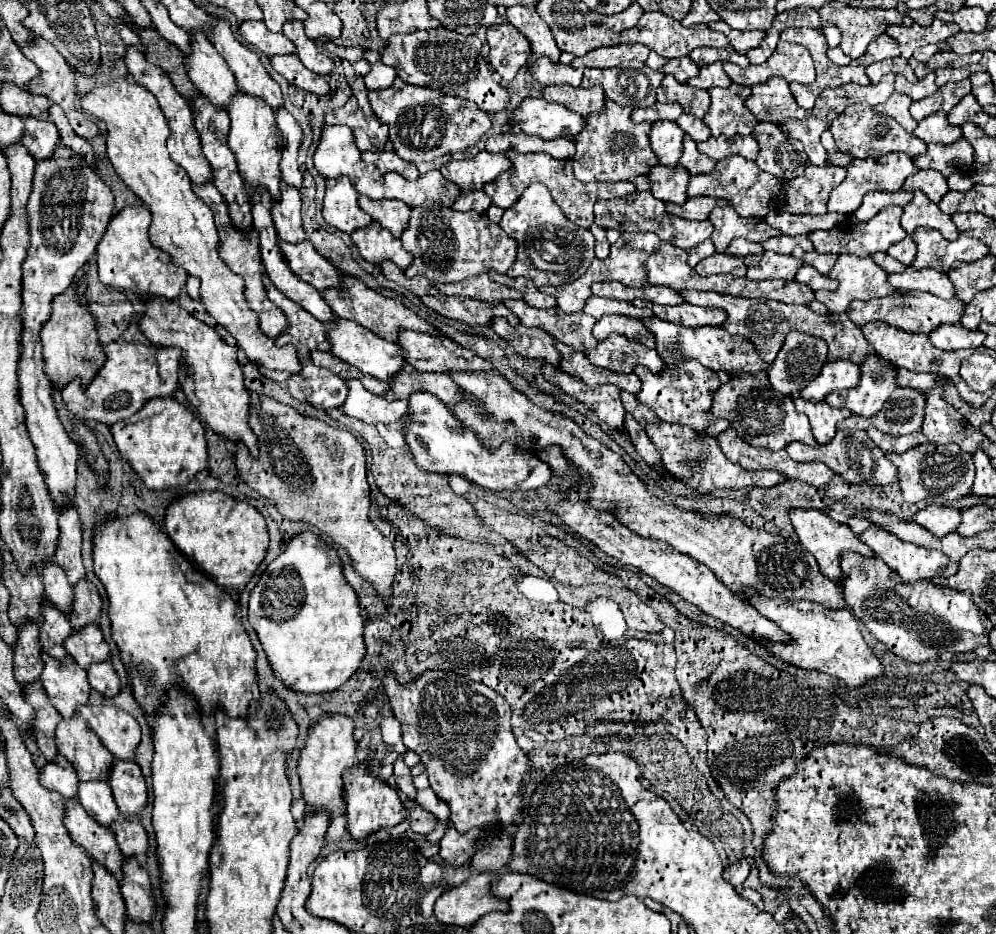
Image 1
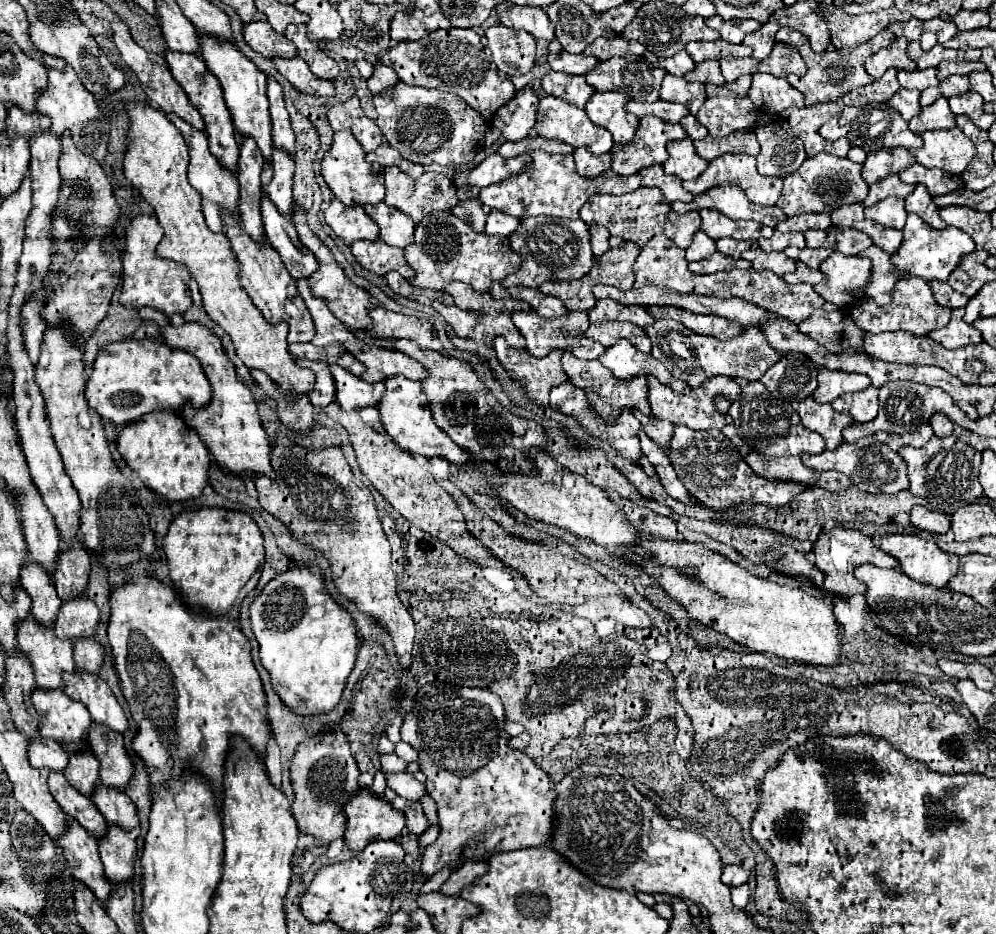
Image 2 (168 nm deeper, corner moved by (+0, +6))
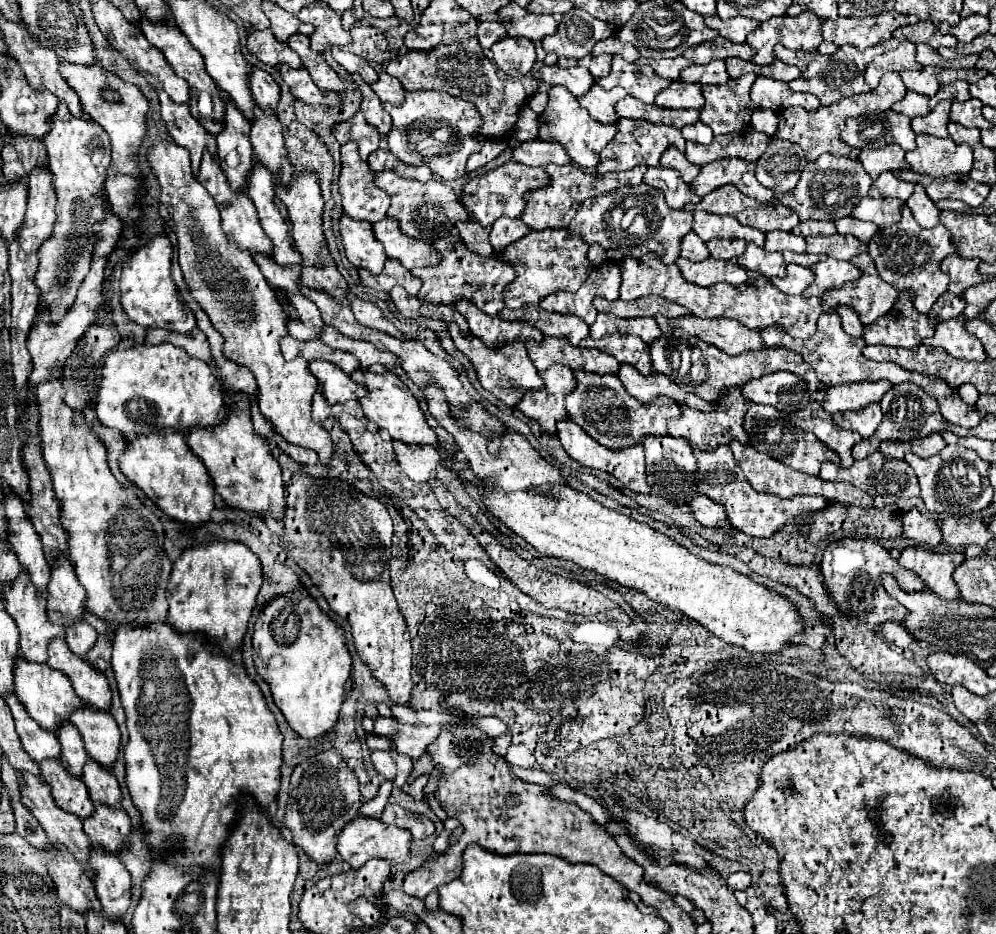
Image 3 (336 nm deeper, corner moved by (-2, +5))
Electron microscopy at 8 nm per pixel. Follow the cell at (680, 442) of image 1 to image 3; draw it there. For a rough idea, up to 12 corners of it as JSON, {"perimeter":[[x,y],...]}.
{"perimeter":[[729,444],[691,450],[697,488],[727,522],[767,538],[821,510],[818,495],[779,498],[745,480]]}

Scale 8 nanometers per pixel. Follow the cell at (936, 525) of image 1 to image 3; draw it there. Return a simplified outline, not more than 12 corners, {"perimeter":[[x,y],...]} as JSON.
{"perimeter":[[911,508],[903,518],[903,536],[937,546],[941,528]]}

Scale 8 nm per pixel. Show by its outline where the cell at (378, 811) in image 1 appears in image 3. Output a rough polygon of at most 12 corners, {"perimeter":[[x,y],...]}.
{"perimeter":[[357,816],[339,834],[351,868],[371,858],[393,864],[409,854],[411,834]]}

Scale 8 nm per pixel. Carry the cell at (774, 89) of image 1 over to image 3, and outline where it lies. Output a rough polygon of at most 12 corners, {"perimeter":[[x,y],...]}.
{"perimeter":[[757,76],[751,100],[759,108],[781,112],[801,106],[819,108],[813,94],[793,92],[785,82]]}

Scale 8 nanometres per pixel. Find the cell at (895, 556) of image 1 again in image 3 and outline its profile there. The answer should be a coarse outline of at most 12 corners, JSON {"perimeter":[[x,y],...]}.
{"perimeter":[[917,546],[899,552],[941,598],[959,598],[951,574],[965,560],[961,552],[929,552]]}

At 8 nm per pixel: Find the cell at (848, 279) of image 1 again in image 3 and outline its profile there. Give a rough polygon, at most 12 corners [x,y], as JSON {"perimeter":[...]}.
{"perimeter":[[837,258],[811,266],[815,282],[805,296],[823,296],[861,278],[857,266]]}

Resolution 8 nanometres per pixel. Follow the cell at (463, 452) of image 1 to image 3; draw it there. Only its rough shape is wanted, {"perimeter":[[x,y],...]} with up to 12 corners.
{"perimeter":[[383,366],[351,374],[367,420],[405,444],[439,446],[419,400]]}

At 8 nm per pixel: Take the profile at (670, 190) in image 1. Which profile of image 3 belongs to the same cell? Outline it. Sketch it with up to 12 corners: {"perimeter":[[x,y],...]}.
{"perimeter":[[647,168],[643,182],[671,208],[701,200],[673,168]]}

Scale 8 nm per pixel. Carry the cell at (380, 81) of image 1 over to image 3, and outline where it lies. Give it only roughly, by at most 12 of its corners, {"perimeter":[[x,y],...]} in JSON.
{"perimeter":[[379,72],[371,86],[381,102],[403,104],[405,90],[397,78]]}

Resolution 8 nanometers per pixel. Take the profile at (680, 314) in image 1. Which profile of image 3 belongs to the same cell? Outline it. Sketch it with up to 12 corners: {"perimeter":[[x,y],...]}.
{"perimeter":[[655,316],[731,356],[765,348],[757,330],[731,318]]}

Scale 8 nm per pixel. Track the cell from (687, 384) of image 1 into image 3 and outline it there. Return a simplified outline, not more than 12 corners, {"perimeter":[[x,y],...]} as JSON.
{"perimeter":[[727,386],[713,412],[681,406],[667,422],[701,450],[747,444],[741,388]]}

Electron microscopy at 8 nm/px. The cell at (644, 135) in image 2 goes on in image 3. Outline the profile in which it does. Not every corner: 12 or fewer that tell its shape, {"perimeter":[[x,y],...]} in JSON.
{"perimeter":[[621,118],[601,152],[599,174],[659,166],[681,130]]}

